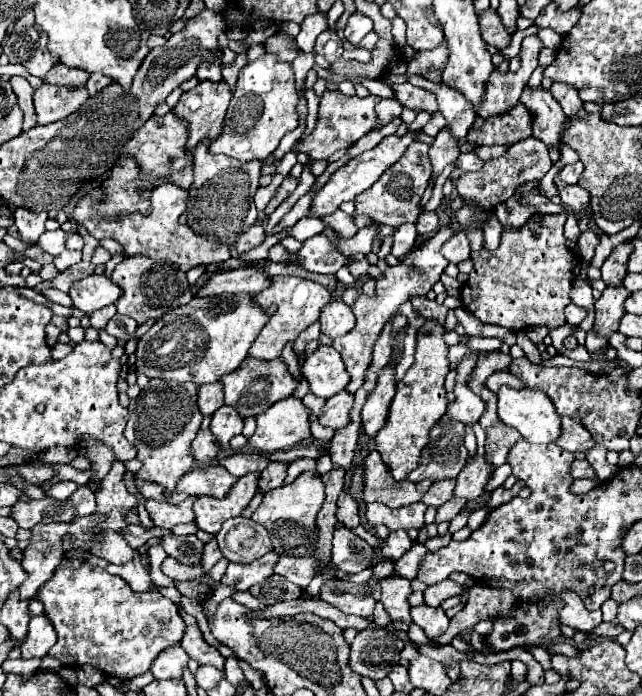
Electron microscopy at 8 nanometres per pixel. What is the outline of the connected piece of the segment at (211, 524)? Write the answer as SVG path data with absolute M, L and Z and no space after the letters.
M250 472L236 480L236 484L228 490L228 494L218 500L212 496L200 496L194 502L194 514L196 514L196 526L204 532L216 534L222 524L234 516L240 516L240 512L250 504L252 496L258 490L258 472Z

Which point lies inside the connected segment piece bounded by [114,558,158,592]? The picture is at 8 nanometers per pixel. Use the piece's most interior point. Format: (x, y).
(135, 574)

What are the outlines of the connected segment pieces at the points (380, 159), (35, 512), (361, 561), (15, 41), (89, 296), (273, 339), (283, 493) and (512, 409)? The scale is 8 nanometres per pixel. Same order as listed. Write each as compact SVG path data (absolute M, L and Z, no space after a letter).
M406 132L402 138L396 136L396 134L386 136L374 150L364 152L364 154L360 154L358 158L350 160L348 164L344 164L342 168L338 168L338 170L332 174L332 178L328 180L328 184L314 196L308 216L312 216L312 218L330 216L330 214L334 214L334 212L340 208L342 202L354 200L358 194L362 194L364 190L368 190L368 188L380 178L380 174L382 174L386 168L390 168L390 166L406 152L406 148L408 148L412 142L414 142L414 132Z
M54 498L18 502L14 508L12 518L18 522L20 528L32 528L40 522L72 522L76 518L76 506L72 500L60 502Z
M344 526L336 528L332 544L332 564L344 574L362 572L374 556L374 548Z
M26 12L6 34L4 54L12 64L22 64L32 76L44 78L56 64L54 56L46 48L46 34L36 26L34 12Z
M92 274L72 284L68 296L74 302L74 308L90 314L108 304L114 304L120 298L122 290L104 274Z
M294 276L272 278L272 286L262 290L262 294L256 296L256 302L260 302L262 306L276 304L278 310L274 312L274 316L270 316L268 324L262 328L262 332L254 340L254 344L250 348L250 356L262 358L262 360L280 358L284 344L290 340L296 340L302 330L306 330L310 324L314 324L320 316L322 306L326 306L330 300L332 300L332 292L326 286L316 284L312 280L302 280L302 278L294 278Z
M302 472L292 484L280 486L274 492L268 492L262 498L262 504L254 512L252 520L262 524L272 540L274 552L280 556L310 556L314 552L314 540L316 536L316 516L324 502L324 484L320 480L320 474L316 472Z
M502 386L498 390L498 418L506 424L516 428L522 438L526 438L532 444L548 444L548 442L556 442L562 428L560 428L560 416L554 410L554 404L550 402L550 398L536 388L522 388L522 390L514 390L510 386Z

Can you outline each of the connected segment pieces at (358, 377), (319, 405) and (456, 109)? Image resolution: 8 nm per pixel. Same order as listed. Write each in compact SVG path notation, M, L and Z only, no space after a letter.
M444 226L440 228L432 238L428 238L420 248L408 252L398 266L388 266L384 272L382 272L382 278L376 280L376 294L374 296L366 296L366 294L360 294L358 300L354 302L352 306L352 312L356 316L356 326L334 340L334 348L340 352L340 356L344 358L344 364L352 376L350 384L346 386L346 390L350 394L354 394L366 380L366 370L368 366L372 364L372 350L374 350L374 344L382 332L382 328L394 318L394 314L398 312L400 304L408 302L410 298L414 296L426 296L432 286L440 280L444 268L448 266L448 260L440 254L440 248L446 240L450 240L456 232L450 228L450 226Z
M310 392L310 394L306 394L306 396L302 398L302 402L304 402L312 412L314 412L314 416L316 416L316 418L322 414L322 408L324 408L324 404L326 404L326 400L324 400L324 398L314 396L312 392Z
M408 74L408 80L412 80L414 86L420 86L420 88L426 88L426 90L434 92L438 96L438 110L444 114L446 126L450 128L450 132L458 140L466 138L470 126L474 124L476 112L474 112L474 106L462 96L462 92L458 92L456 88L444 86L444 84L428 82L420 76L410 76Z

